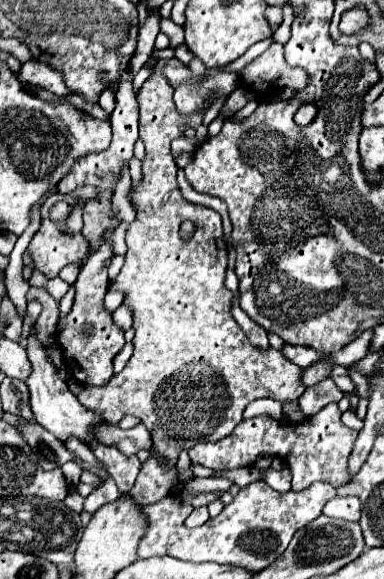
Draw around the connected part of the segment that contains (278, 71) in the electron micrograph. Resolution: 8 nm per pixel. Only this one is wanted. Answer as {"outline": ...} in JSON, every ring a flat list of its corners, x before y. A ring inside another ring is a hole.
{"outline":[[271,44,261,56,247,64,241,78,261,94,279,94,283,88,301,90,307,84,307,74,301,68,287,66,283,58,283,44]]}

